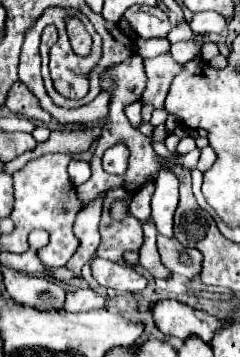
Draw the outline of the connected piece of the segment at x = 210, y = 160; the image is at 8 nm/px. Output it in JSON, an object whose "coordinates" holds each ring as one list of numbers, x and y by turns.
{"coordinates":[[205,147,205,149,201,149,201,159,199,159,199,165,197,165,197,169,199,169,201,173,205,173,207,169,211,169,211,165,215,163,215,159,217,159,217,155,215,155,215,151,213,151,211,147]]}

